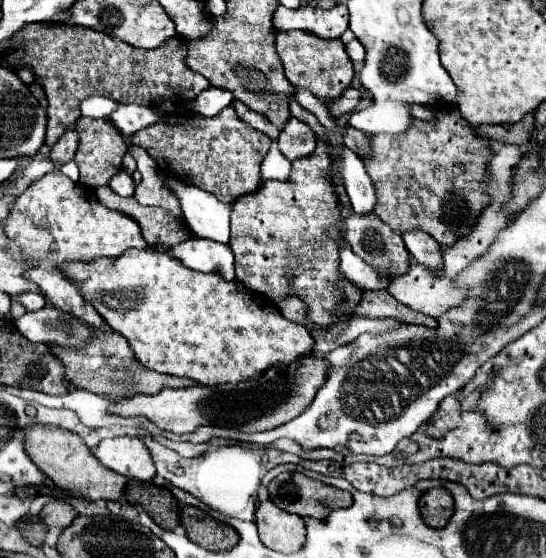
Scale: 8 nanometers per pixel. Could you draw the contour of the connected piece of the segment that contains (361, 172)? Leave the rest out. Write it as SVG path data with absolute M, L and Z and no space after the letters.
M339 145L339 157L339 173L355 213L371 213L375 205L375 187L363 167L363 161L345 145Z

